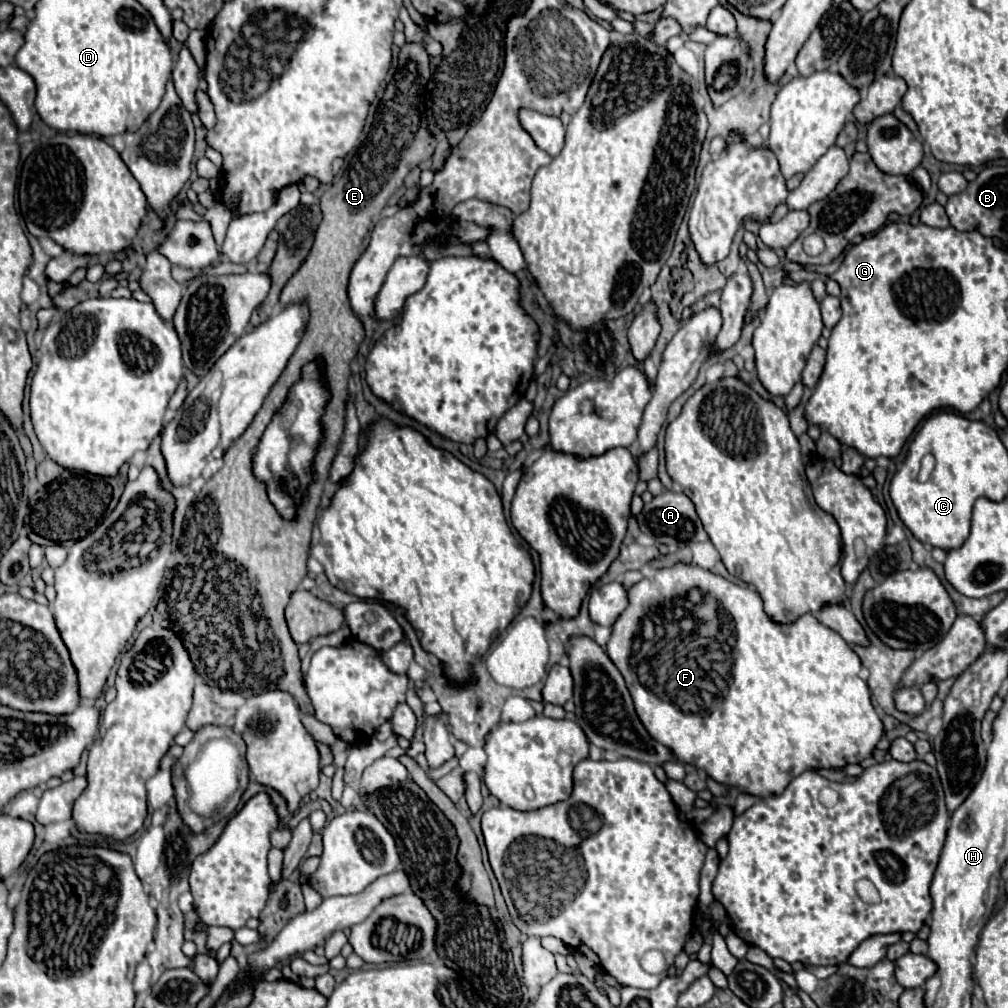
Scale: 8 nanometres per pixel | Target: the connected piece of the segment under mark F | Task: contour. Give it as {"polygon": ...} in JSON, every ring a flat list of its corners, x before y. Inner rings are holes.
{"polygon":[[676,563,672,567,658,569,652,577,644,577,642,581,632,585,628,589,628,607,620,613,620,617,612,625,612,637,606,645,606,651,610,653,610,659,614,661,614,665,620,669,620,673,626,681,626,687,630,689,630,695,634,699,634,707,638,709,640,721,644,723,648,733,658,743,672,749,672,753,676,755,678,761,700,767,718,783,738,787,740,791,746,791,752,795,764,797,764,795,782,793,782,789,790,783,790,779,794,779,796,775,800,775,808,769,814,769,814,767,830,769,830,767,844,767,850,763,860,763,862,759,872,755,872,751,876,749,876,743,882,737,882,721,870,703,870,689,868,689,866,681,860,677,860,669,862,669,860,657,848,647,846,641,842,641,842,637,838,637,838,633,834,633,834,629,826,629,826,625,822,625,812,613,804,613,802,617,798,617,796,621,786,623,786,625,776,623,764,613,762,599,756,589,730,583,728,579,714,575,698,565],[692,589,706,595,708,601,712,599,710,605,714,603,714,607,722,607,724,615,728,619,722,623,706,623,702,619,702,613,704,613,704,611,700,611,702,607,692,607,688,601,688,591,692,591]]}

